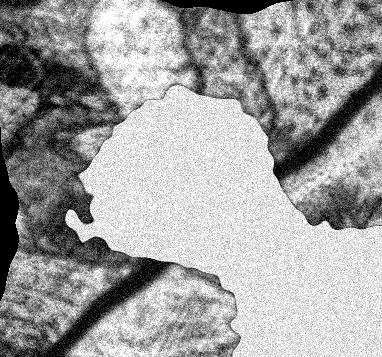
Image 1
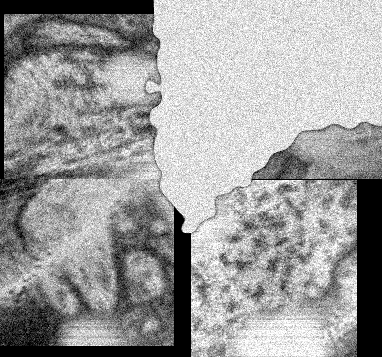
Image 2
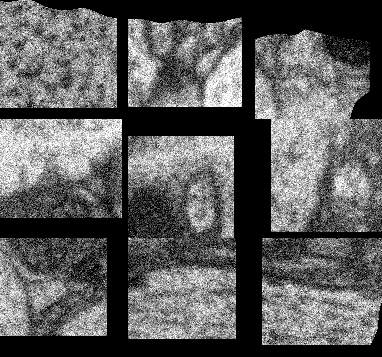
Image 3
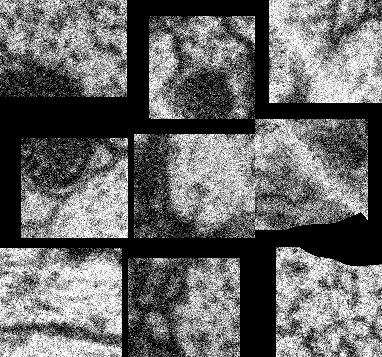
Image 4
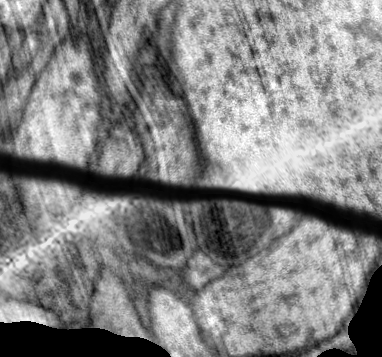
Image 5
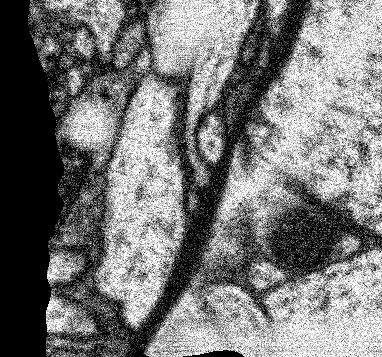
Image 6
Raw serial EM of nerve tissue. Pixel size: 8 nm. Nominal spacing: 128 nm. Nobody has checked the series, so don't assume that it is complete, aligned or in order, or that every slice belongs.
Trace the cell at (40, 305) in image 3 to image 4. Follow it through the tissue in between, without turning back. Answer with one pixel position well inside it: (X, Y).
(34, 208)

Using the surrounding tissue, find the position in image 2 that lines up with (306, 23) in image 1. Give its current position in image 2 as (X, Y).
(293, 187)

